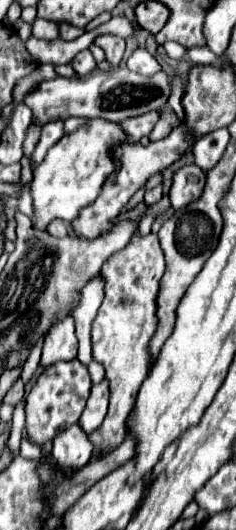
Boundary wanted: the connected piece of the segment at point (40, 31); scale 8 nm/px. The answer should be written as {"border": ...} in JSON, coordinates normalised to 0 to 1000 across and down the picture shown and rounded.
{"border":[[[174,32],[140,36],[131,55],[140,55],[140,66],[148,66],[157,74],[242,74],[242,70],[250,70],[242,43],[199,40],[199,36],[174,36]]]}

